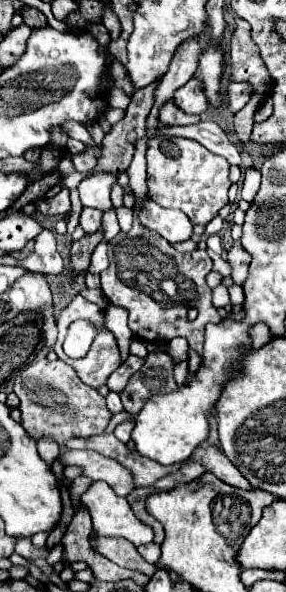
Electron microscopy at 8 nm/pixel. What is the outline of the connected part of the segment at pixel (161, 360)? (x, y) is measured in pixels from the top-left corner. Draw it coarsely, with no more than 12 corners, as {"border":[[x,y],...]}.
{"border":[[147,353],[119,393],[137,415],[151,395],[173,391],[173,357]]}

